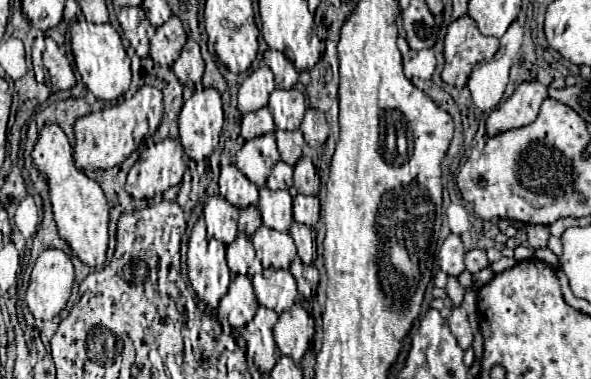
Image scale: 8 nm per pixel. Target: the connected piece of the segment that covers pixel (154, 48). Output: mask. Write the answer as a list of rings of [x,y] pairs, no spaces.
[[[171,16],[165,24],[155,30],[151,38],[151,58],[161,66],[171,66],[183,48],[187,34],[177,16]]]

